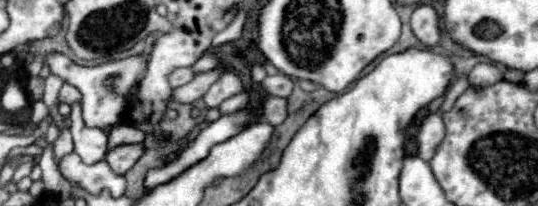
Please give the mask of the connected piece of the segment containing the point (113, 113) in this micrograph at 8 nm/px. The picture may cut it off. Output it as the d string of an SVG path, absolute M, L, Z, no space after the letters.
M52 52L52 54L46 54L44 64L50 68L52 74L56 74L64 82L76 86L82 92L82 96L84 96L84 100L82 100L84 124L92 126L92 128L100 128L106 134L110 134L110 128L122 116L122 100L128 96L128 92L138 82L138 78L142 80L142 76L146 72L146 60L142 56L132 56L132 58L124 58L124 60L112 60L112 62L100 64L100 66L94 66L94 68L86 68L86 66L74 64L70 58L66 58L60 52Z

